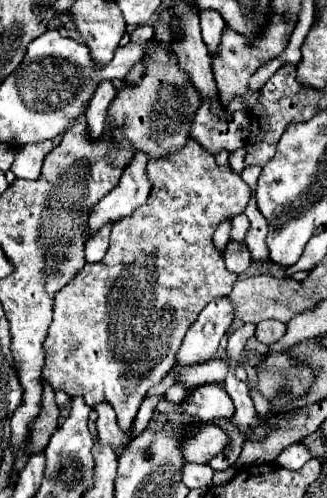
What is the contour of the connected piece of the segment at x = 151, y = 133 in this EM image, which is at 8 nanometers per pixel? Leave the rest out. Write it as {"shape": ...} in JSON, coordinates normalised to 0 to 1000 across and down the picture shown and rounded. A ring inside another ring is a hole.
{"shape":[[[480,84],[480,96],[462,96],[456,112],[443,112],[443,129],[419,129],[382,157],[382,173],[358,181],[327,225],[315,273],[333,277],[346,265],[376,261],[376,277],[413,305],[443,305],[456,321],[480,321],[480,313],[517,313],[517,305],[541,305],[572,289],[584,245],[609,213],[615,193],[578,161],[578,149],[547,141],[535,104],[523,92]]]}

